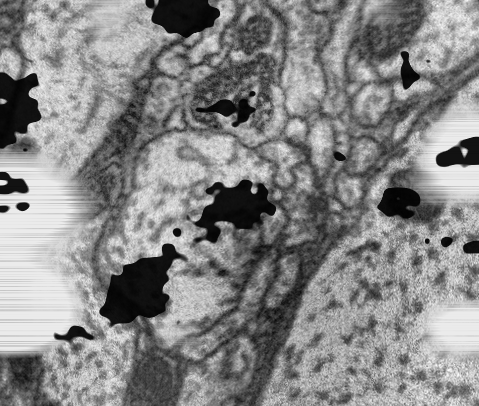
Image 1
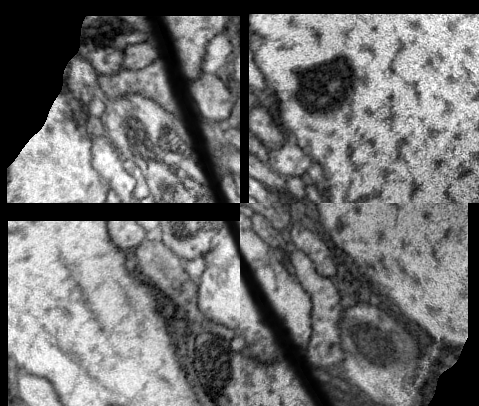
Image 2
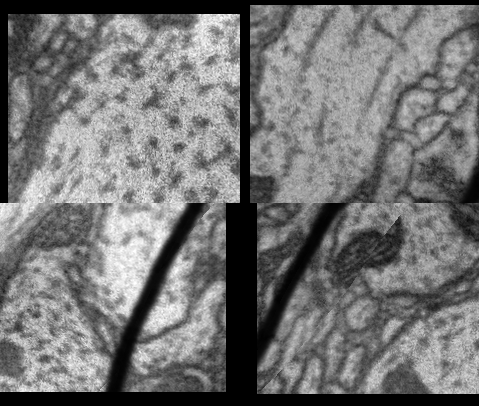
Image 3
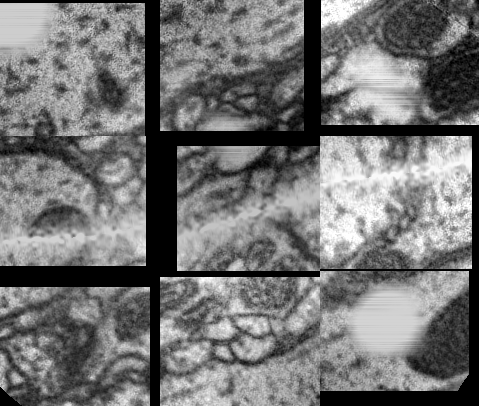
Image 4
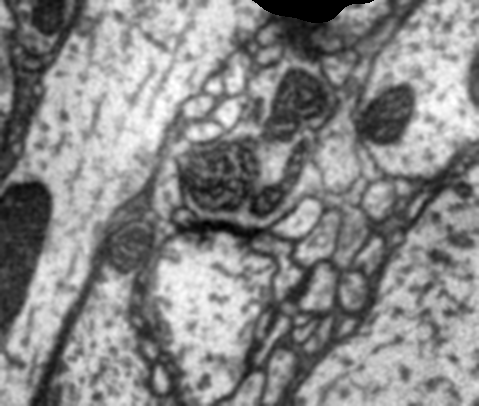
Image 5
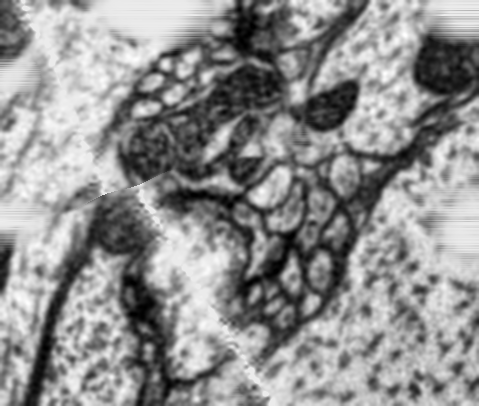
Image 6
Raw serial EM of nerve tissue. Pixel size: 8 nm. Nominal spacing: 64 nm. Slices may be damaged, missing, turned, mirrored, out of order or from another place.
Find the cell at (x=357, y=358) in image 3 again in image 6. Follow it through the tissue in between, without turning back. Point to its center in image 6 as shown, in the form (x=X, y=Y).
(x=337, y=234)

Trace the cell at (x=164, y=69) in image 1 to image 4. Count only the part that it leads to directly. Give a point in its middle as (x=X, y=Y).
(x=245, y=347)

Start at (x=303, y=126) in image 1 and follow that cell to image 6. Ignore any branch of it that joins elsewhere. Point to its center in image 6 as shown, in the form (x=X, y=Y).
(x=277, y=187)

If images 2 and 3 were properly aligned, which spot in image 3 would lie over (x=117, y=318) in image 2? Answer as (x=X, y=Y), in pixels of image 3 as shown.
(x=340, y=154)

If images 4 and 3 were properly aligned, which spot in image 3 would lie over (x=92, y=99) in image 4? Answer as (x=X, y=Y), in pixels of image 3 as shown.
(x=416, y=373)

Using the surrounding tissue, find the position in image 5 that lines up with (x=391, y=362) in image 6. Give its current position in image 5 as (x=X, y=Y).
(x=430, y=382)

